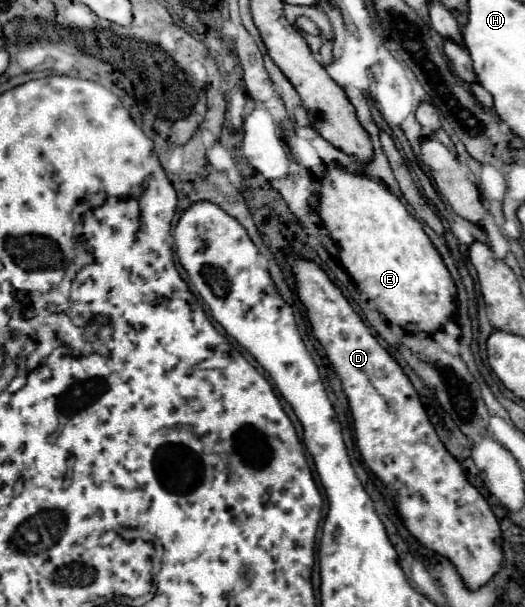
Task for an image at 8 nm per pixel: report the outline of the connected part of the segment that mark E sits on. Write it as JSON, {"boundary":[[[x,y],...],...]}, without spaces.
{"boundary":[[[340,165],[324,169],[318,177],[316,211],[340,249],[342,267],[350,273],[369,307],[411,333],[430,335],[452,317],[456,285],[440,253],[422,225],[382,183],[350,173]]]}

